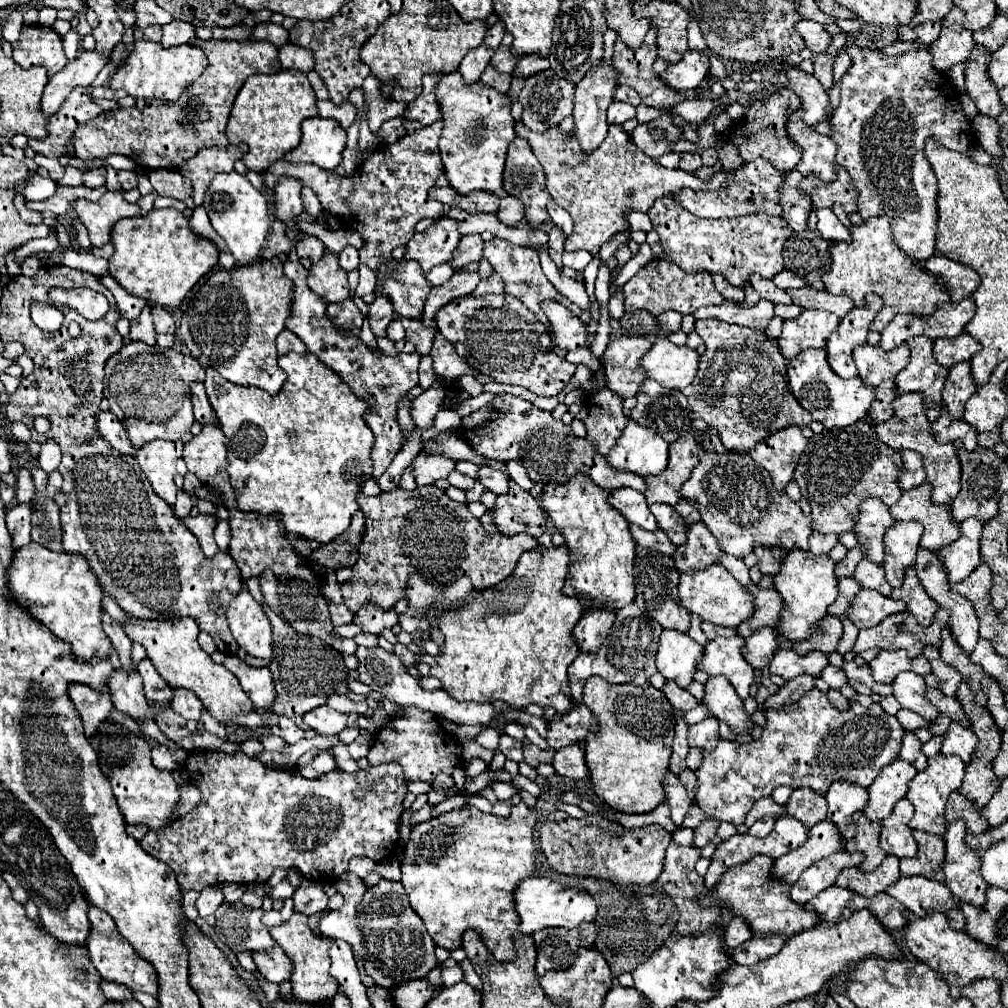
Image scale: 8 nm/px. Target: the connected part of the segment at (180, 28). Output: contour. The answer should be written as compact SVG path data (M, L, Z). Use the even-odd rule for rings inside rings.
M172 21L168 25L162 27L162 41L160 45L164 49L170 49L170 47L178 47L178 45L186 45L190 43L190 39L194 37L194 27L186 21Z

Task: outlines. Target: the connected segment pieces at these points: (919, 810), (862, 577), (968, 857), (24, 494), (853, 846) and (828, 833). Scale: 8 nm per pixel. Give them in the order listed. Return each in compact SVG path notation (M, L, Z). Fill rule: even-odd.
M934 755L928 759L928 767L924 771L920 771L912 781L910 781L910 789L906 793L908 801L914 805L914 817L908 823L910 829L920 829L926 833L934 833L934 835L944 835L946 825L944 825L944 805L948 801L948 795L952 791L956 791L964 781L964 763L962 759L948 757L944 759L944 755Z
M862 559L856 565L852 577L858 581L858 585L862 589L874 589L874 591L882 593L884 597L890 597L892 589L888 587L888 583L884 579L884 569L878 563L868 563L866 559Z
M958 819L956 823L950 823L944 835L946 843L946 855L942 863L942 871L946 877L944 885L952 891L952 897L958 903L972 903L974 907L982 907L988 885L980 875L980 855L964 845L964 837L966 837L964 821Z
M26 469L18 473L18 483L16 483L16 501L18 503L28 503L34 495L34 481Z
M862 811L852 815L852 821L856 823L856 837L846 845L848 853L864 853L866 859L860 863L860 871L874 871L882 859L886 857L886 853L882 851L878 837L880 837L880 823L878 821L870 821L864 817Z
M816 823L816 827L808 829L808 839L804 845L776 859L772 867L772 877L792 885L804 869L840 849L844 851L844 843L840 841L840 833L834 827L834 823Z

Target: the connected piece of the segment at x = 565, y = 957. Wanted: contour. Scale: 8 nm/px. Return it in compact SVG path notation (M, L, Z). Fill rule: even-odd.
M582 923L576 929L548 927L532 935L536 943L536 975L542 977L546 971L564 971L576 961L578 949L590 949L596 939L594 923Z

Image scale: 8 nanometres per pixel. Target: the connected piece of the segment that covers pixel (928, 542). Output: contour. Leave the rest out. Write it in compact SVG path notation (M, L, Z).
M922 483L910 491L904 491L898 503L890 507L890 515L896 521L918 521L924 527L920 547L926 551L938 551L954 543L960 535L958 523L952 521L948 507L936 507L930 503L932 487Z

